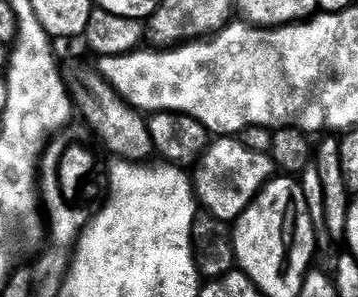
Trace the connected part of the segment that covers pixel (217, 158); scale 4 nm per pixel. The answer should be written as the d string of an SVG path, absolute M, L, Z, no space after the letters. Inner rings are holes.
M235 135L212 140L193 169L193 184L198 204L211 216L234 223L255 202L255 197L276 176L270 156L249 151Z

